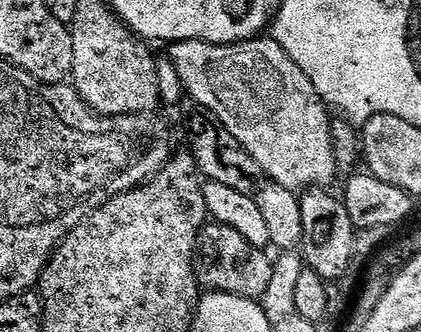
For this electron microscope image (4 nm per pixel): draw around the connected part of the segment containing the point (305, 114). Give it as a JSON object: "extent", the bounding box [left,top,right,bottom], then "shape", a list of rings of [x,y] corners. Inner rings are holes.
{"extent":[166,39,338,194],"shape":[[[264,39],[241,44],[177,40],[166,56],[181,79],[183,91],[248,151],[271,183],[295,194],[328,186],[338,175],[329,109],[280,43]]]}

